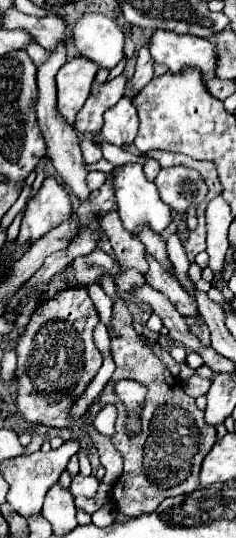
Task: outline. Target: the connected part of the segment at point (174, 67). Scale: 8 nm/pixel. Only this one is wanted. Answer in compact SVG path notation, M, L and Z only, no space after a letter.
M156 29L150 37L150 55L156 63L168 67L170 73L180 73L186 67L198 69L202 79L216 77L216 47L212 41L196 35L174 35Z

